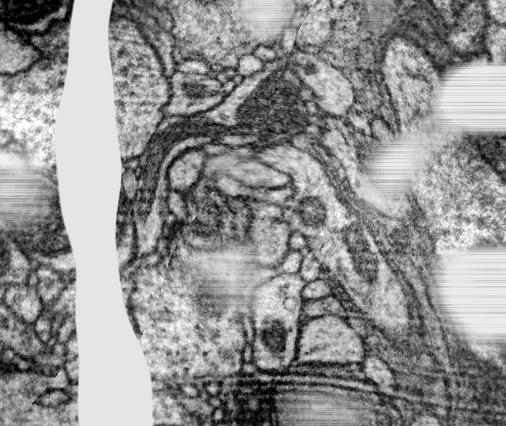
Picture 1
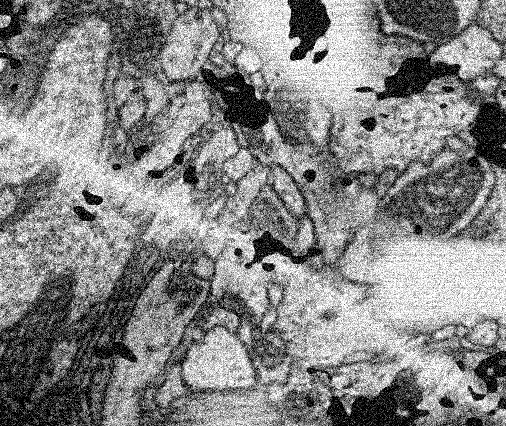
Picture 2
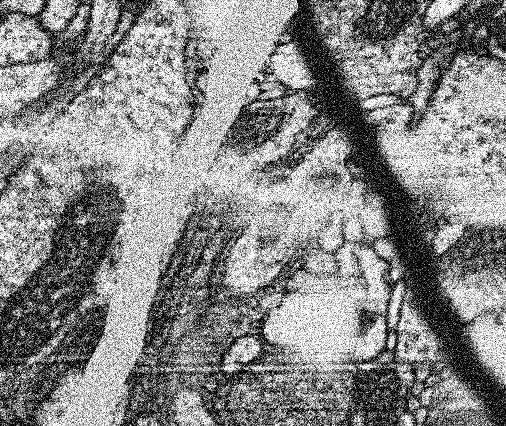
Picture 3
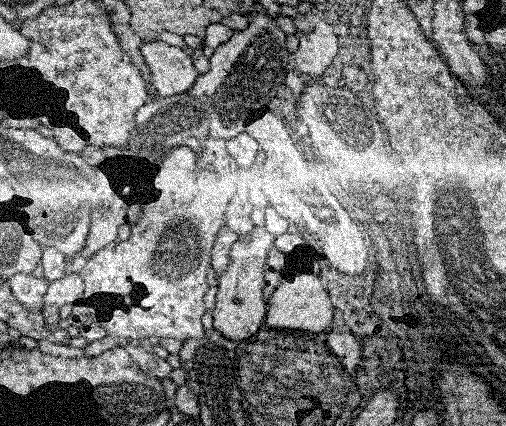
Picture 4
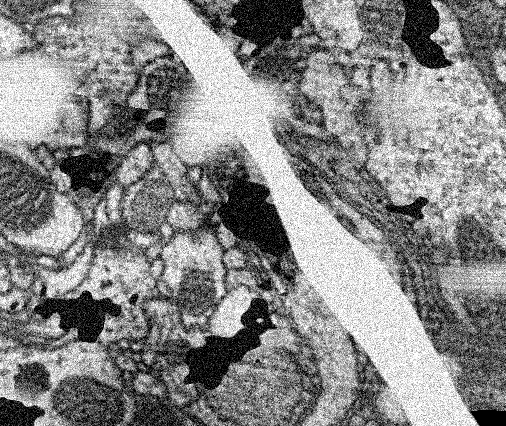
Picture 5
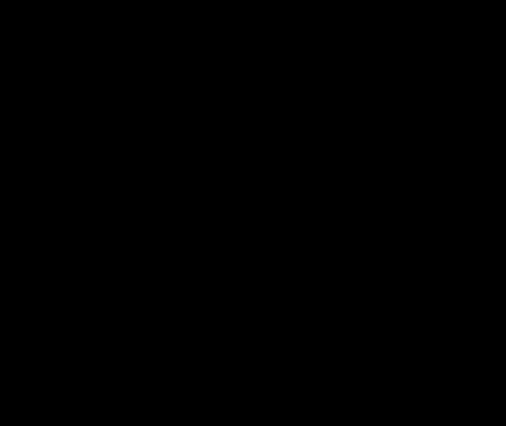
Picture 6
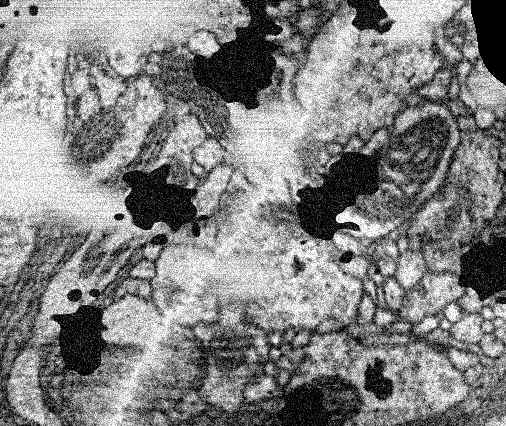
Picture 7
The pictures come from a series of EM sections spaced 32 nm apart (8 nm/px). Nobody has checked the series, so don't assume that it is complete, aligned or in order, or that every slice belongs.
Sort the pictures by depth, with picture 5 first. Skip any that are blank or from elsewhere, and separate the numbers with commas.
5, 2, 7, 1, 3, 4

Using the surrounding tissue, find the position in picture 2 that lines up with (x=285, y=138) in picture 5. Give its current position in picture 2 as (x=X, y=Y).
(x=175, y=171)

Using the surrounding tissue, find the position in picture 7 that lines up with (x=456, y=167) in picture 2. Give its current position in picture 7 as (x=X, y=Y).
(x=418, y=128)

